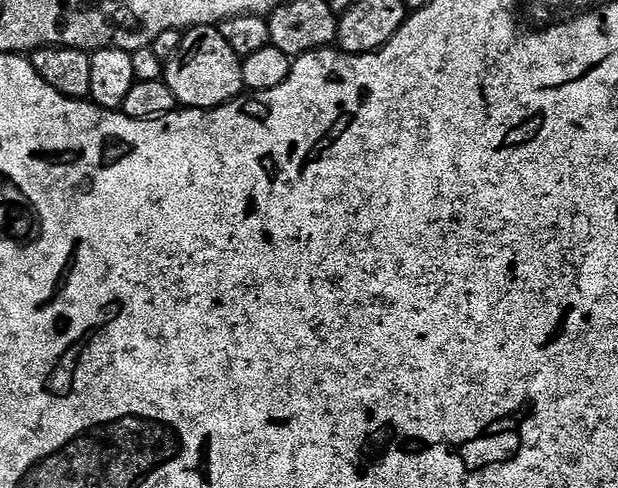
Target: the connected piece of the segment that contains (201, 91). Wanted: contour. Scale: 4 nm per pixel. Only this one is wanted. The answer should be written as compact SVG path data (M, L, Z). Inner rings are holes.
M215 24L187 29L181 35L178 50L166 61L162 79L174 90L177 105L185 108L219 108L245 91L242 82L242 58L230 50Z

